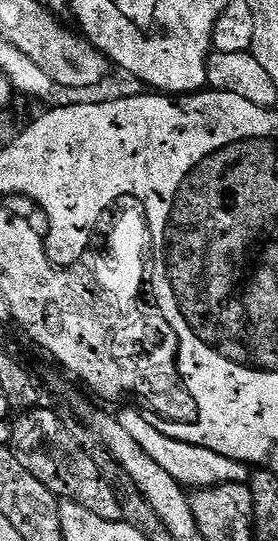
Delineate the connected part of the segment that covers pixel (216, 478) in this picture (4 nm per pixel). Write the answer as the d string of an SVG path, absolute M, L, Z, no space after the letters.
M125 408L119 412L121 425L133 435L135 442L143 446L186 489L194 489L196 486L213 488L217 484L248 484L251 479L250 465L240 464L238 460L223 458L223 454L207 452L203 446L191 446L187 442L179 442L175 438L167 438L160 427L152 424L141 412L133 408Z

